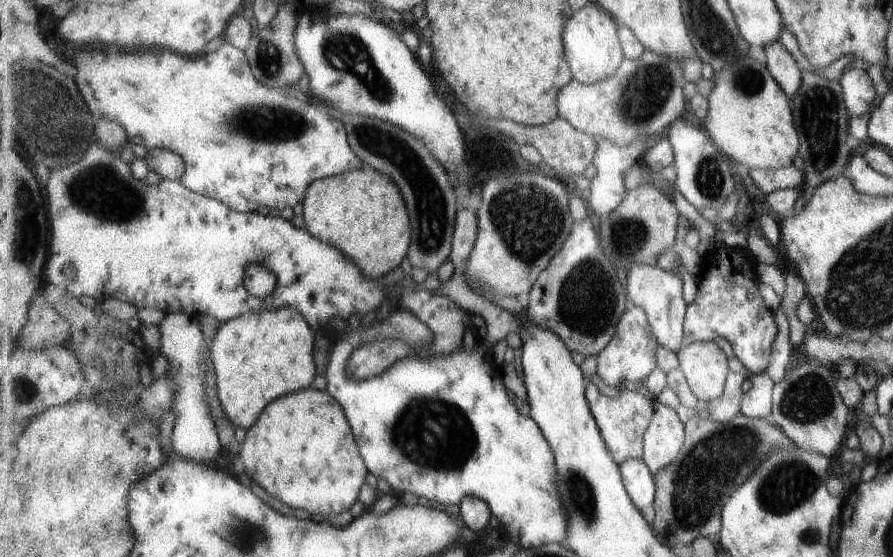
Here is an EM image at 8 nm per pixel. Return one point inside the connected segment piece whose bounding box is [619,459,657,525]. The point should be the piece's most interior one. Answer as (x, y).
(638, 479)

